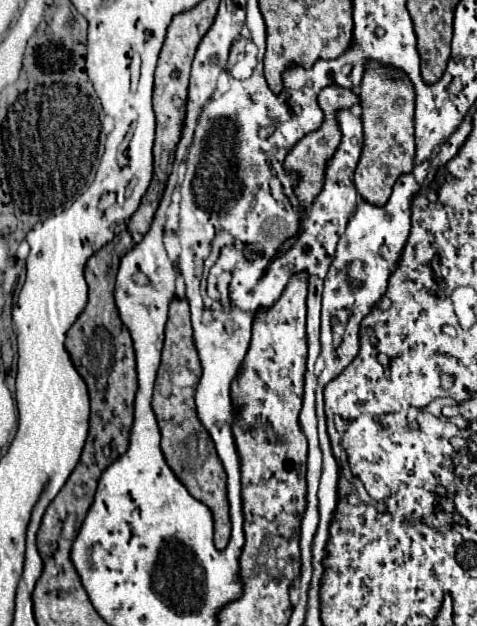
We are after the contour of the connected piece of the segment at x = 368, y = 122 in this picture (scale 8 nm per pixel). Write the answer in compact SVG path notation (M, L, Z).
M369 62L363 70L363 80L359 86L359 106L363 110L361 120L365 130L365 142L359 166L355 170L355 188L365 202L373 206L383 206L389 200L391 188L397 182L397 178L413 170L415 160L413 84L405 72Z

